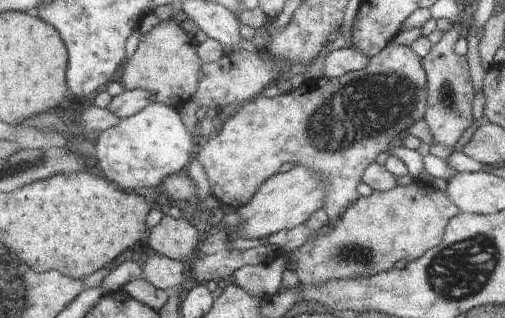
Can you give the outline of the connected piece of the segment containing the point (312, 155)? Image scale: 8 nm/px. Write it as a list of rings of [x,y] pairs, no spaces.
[[[388,41],[386,46],[377,55],[369,57],[367,65],[360,70],[342,74],[339,77],[321,77],[316,80],[304,80],[304,82],[297,88],[291,89],[284,94],[279,94],[277,96],[256,96],[253,100],[250,100],[247,104],[243,105],[234,116],[231,116],[226,120],[219,133],[213,135],[213,137],[211,137],[211,139],[209,139],[196,154],[199,163],[201,163],[203,169],[208,175],[213,195],[225,206],[244,206],[245,203],[249,203],[249,201],[257,195],[257,191],[261,189],[261,186],[263,186],[268,179],[277,175],[277,171],[279,171],[281,165],[289,163],[289,165],[293,165],[293,167],[305,167],[307,171],[313,171],[313,173],[319,175],[321,185],[323,185],[325,190],[325,205],[321,207],[321,209],[325,211],[328,219],[325,227],[335,225],[335,223],[339,221],[339,217],[341,217],[341,211],[345,211],[345,209],[347,209],[347,207],[358,198],[355,187],[359,185],[361,174],[365,171],[365,168],[375,161],[375,157],[377,157],[379,153],[387,151],[387,145],[389,145],[389,143],[395,143],[403,131],[407,133],[407,127],[409,127],[411,123],[415,123],[415,121],[422,119],[423,111],[425,111],[426,91],[425,72],[423,71],[423,66],[420,61],[421,58],[418,58],[408,46],[399,45],[399,43],[395,43],[395,41]]]

